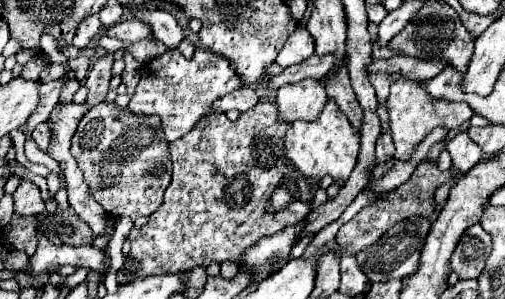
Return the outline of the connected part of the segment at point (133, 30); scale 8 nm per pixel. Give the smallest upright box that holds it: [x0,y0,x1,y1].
[106,18,150,42]

